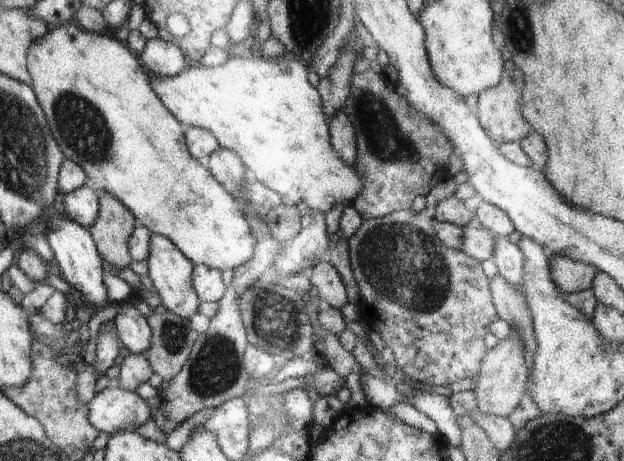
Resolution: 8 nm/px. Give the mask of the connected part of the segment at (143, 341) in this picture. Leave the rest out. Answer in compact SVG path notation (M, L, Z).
M121 304L114 322L114 330L125 350L131 354L146 354L152 336L151 328L136 306Z

